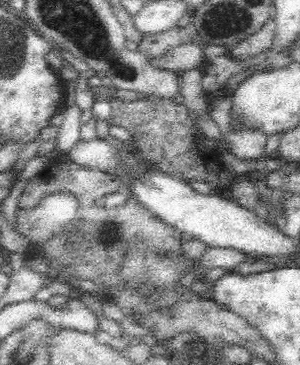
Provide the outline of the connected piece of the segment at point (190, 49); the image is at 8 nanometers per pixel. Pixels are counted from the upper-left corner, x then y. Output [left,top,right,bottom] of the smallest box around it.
[144,43,204,74]

